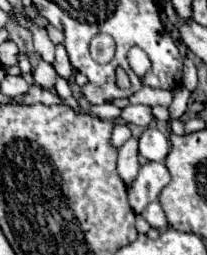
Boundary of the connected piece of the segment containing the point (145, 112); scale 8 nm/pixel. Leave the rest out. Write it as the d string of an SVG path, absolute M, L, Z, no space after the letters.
M127 106L121 110L121 118L127 124L137 124L137 126L147 126L151 122L151 108L149 106Z

